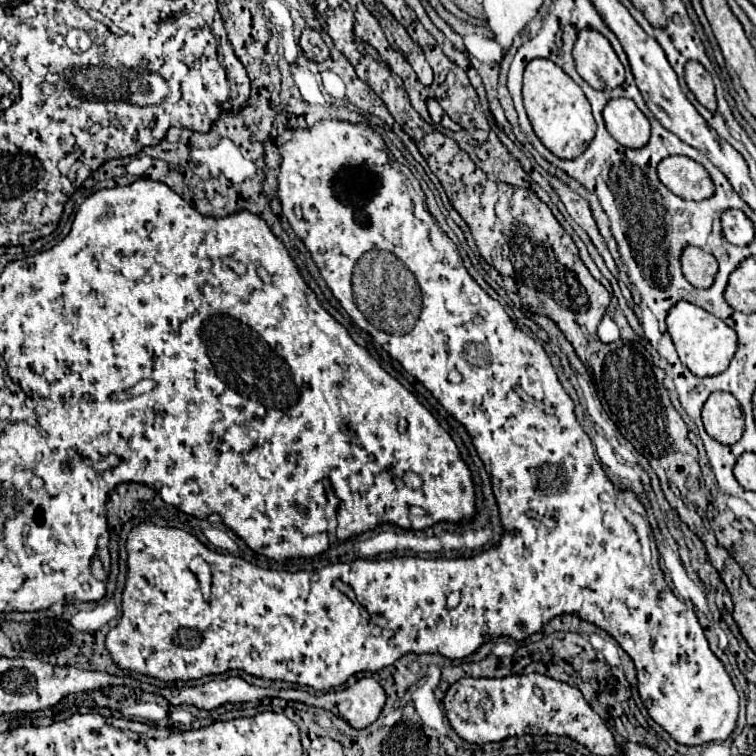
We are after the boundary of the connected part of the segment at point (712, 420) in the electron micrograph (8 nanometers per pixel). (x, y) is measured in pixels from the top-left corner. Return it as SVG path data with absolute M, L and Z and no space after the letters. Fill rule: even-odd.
M712 393L704 403L702 421L706 433L722 445L734 445L744 433L742 407L730 393Z

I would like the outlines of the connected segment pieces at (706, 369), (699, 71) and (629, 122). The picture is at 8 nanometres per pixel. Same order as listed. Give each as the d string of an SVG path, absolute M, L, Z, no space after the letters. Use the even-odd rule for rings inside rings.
M678 301L668 313L666 325L682 365L686 365L696 377L712 377L728 369L732 355L736 353L738 335L722 319L714 317L712 313L704 311L698 305L692 305L688 301Z
M698 61L686 63L686 85L694 93L694 97L700 101L700 105L704 105L708 111L716 113L716 97L714 97L712 77Z
M612 99L604 107L604 121L608 133L628 149L640 149L648 145L650 123L632 99Z

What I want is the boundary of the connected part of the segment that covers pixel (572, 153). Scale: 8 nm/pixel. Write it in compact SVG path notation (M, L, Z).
M532 59L524 71L524 107L540 141L562 159L576 159L592 141L596 121L582 89L550 59Z

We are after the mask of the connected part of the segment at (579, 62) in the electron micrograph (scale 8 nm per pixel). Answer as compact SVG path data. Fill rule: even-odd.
M584 29L574 45L576 71L592 89L616 89L624 83L624 67L612 45L594 29Z

